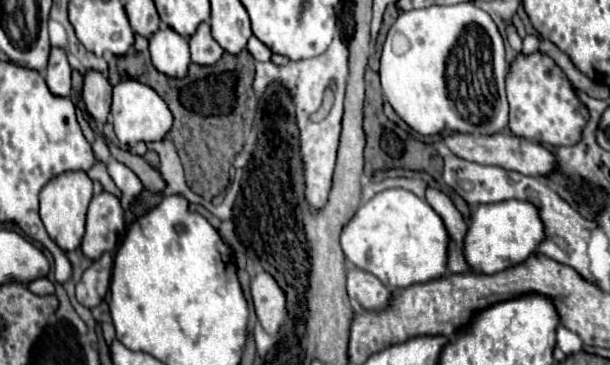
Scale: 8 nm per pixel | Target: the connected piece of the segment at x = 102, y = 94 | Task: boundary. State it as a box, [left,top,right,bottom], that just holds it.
[83,71,111,123]

